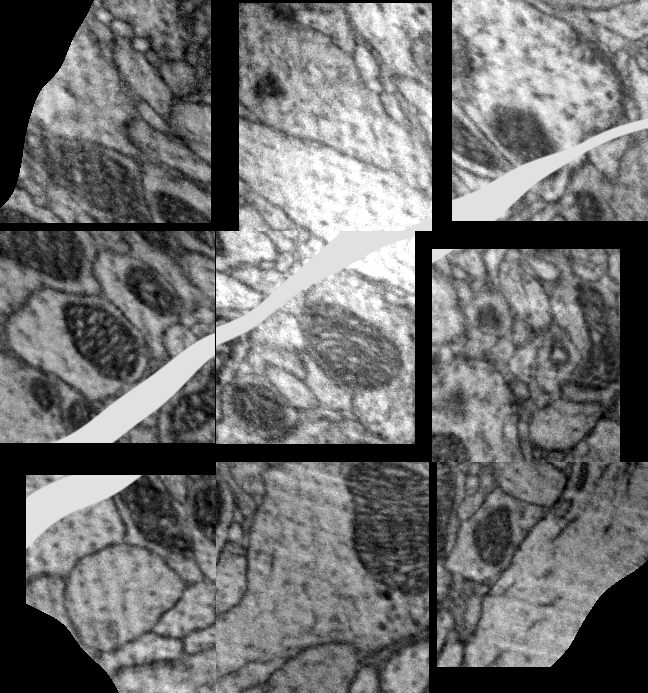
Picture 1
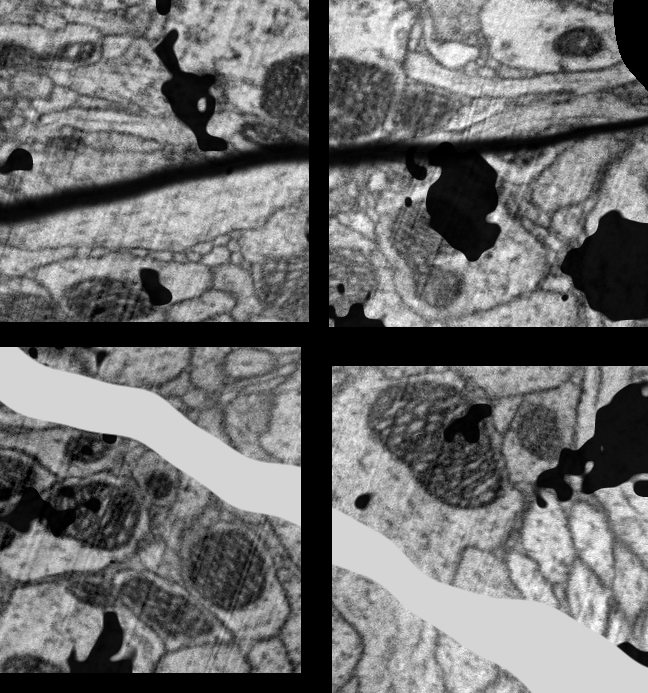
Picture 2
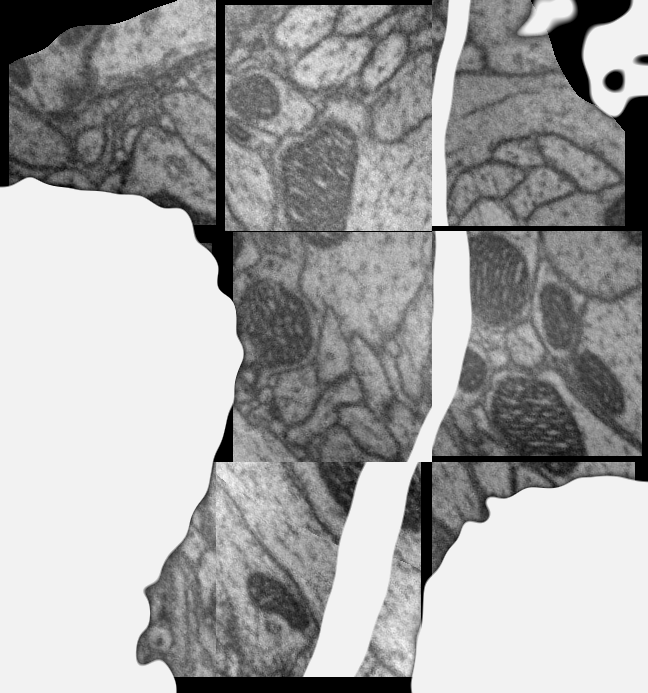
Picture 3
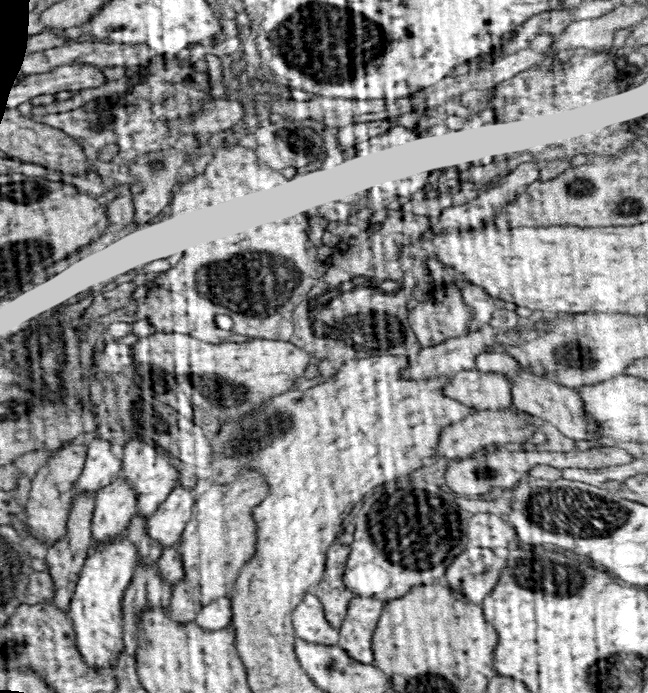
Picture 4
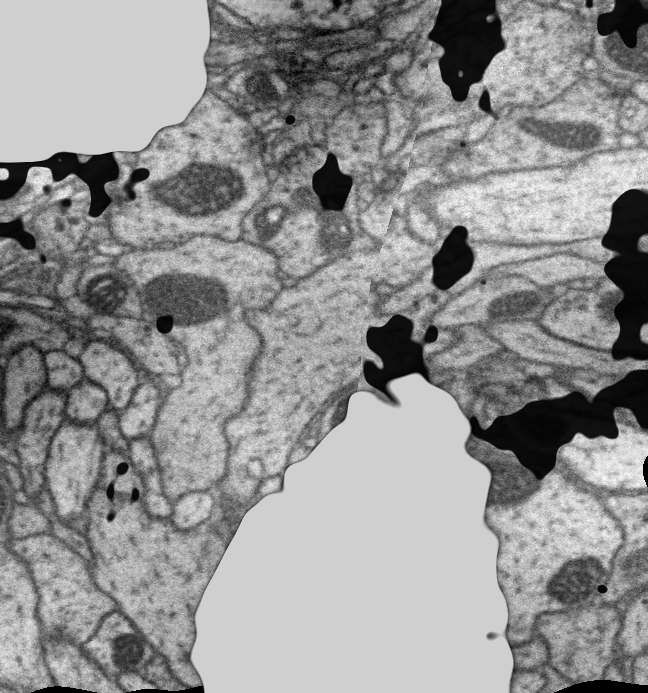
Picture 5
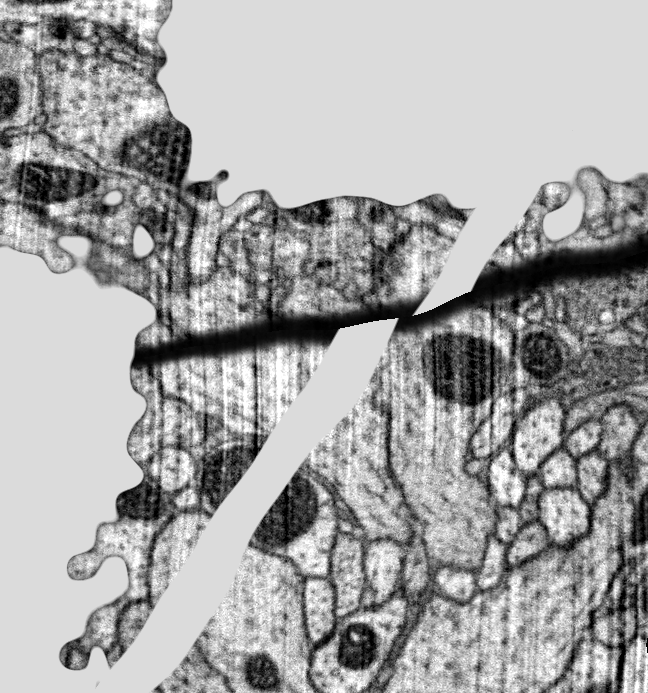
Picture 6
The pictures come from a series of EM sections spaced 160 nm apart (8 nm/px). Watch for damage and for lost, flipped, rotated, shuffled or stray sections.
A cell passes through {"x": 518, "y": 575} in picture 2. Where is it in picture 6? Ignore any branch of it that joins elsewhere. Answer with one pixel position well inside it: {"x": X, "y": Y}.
{"x": 503, "y": 480}

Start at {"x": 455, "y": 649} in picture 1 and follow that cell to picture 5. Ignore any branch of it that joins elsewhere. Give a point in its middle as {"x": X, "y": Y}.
{"x": 62, "y": 373}

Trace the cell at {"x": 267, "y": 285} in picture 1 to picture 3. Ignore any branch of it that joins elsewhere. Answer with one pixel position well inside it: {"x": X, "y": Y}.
{"x": 372, "y": 434}

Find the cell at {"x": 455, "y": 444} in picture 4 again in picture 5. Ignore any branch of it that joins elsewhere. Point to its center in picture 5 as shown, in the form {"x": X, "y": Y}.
{"x": 474, "y": 344}

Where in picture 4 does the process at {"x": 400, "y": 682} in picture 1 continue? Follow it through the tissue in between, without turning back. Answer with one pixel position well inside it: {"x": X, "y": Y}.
{"x": 152, "y": 479}

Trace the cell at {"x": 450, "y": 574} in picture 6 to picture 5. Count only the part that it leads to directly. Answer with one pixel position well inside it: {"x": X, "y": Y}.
{"x": 193, "y": 508}

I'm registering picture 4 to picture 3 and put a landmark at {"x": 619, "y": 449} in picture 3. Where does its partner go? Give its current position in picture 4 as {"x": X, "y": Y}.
{"x": 612, "y": 569}

